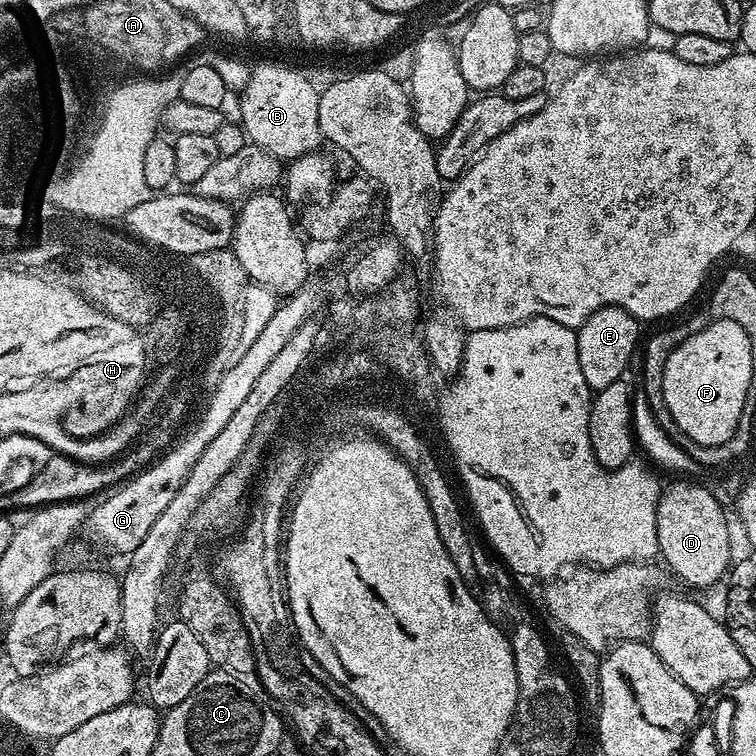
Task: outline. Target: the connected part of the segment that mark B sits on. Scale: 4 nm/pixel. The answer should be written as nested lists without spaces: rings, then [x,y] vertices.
[[[278,64],[254,66],[239,99],[241,128],[245,137],[261,151],[291,162],[321,147],[324,139],[318,126],[320,92],[300,71]]]

